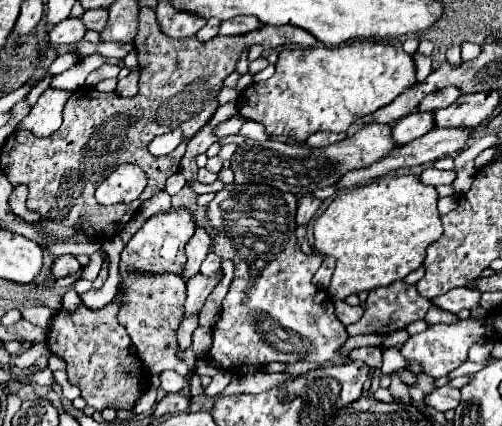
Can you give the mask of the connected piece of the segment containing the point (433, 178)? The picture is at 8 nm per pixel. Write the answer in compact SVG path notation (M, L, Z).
M427 167L427 169L421 173L419 179L421 179L425 185L437 187L437 185L449 185L449 183L453 183L455 177L457 177L455 171L439 171L439 169L435 169L435 167Z

